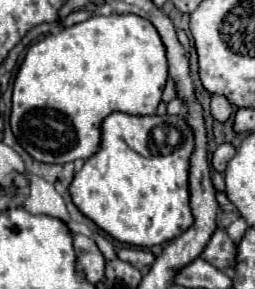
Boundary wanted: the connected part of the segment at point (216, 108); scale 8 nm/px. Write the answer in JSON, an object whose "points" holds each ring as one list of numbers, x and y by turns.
{"points":[[213,95,211,97,211,113,213,113,213,117,219,123,227,123,229,117,231,117,231,113,233,113,233,107,231,107,231,103,225,97]]}

